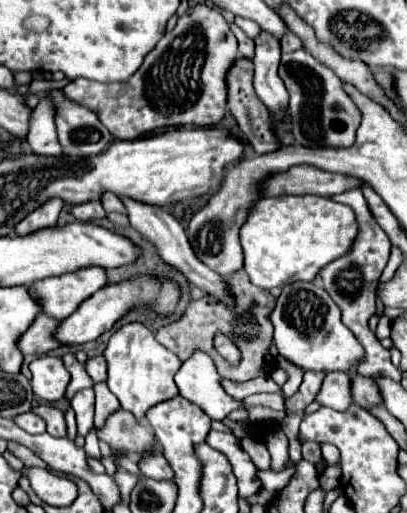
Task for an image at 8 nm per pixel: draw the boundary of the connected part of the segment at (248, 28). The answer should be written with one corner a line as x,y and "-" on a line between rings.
239,16
235,18
235,24
237,24
237,26
239,26
239,28
241,28
241,30
243,30
243,32
249,36
249,38
255,38
255,34
259,34
259,30
261,30
261,28
259,28
259,26
257,26
253,20
239,18

